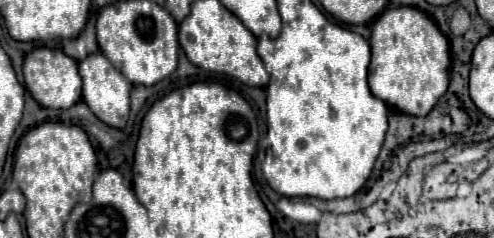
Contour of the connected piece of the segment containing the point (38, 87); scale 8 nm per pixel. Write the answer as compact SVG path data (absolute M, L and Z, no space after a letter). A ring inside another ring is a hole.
M48 48L34 50L24 60L23 76L28 92L44 108L68 110L70 106L80 102L80 96L82 96L82 78L78 74L78 64L76 64L76 60L64 56L60 50L48 50Z

